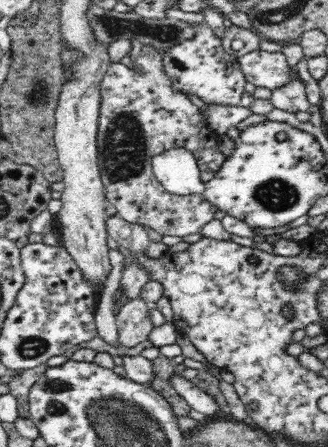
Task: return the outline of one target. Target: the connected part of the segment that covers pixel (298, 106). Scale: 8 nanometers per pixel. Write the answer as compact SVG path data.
M296 68L290 71L290 82L271 92L273 107L286 112L304 112L311 106L307 100L305 83Z

